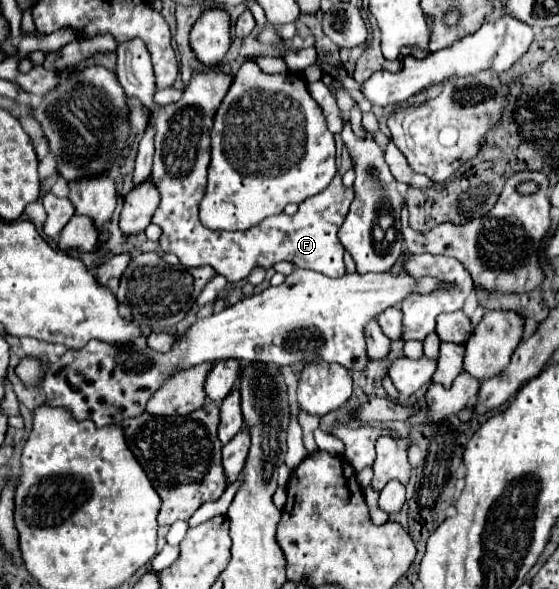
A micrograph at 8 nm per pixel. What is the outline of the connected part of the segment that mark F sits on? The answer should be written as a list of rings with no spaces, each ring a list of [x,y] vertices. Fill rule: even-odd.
[[[131,39],[117,47],[117,77],[127,93],[135,97],[149,111],[149,125],[155,129],[155,157],[151,181],[161,193],[161,203],[153,215],[153,223],[163,229],[159,239],[165,253],[179,257],[185,267],[211,265],[227,281],[245,279],[255,267],[271,269],[279,261],[291,261],[295,267],[313,269],[327,277],[341,277],[345,273],[343,245],[337,237],[349,205],[353,201],[353,187],[345,187],[341,173],[321,193],[305,199],[295,215],[279,213],[267,217],[247,231],[211,231],[199,221],[199,203],[207,187],[209,167],[209,135],[215,111],[219,109],[225,93],[229,91],[231,77],[225,73],[197,73],[187,85],[177,103],[157,105],[153,93],[157,89],[151,55],[141,39]]]

